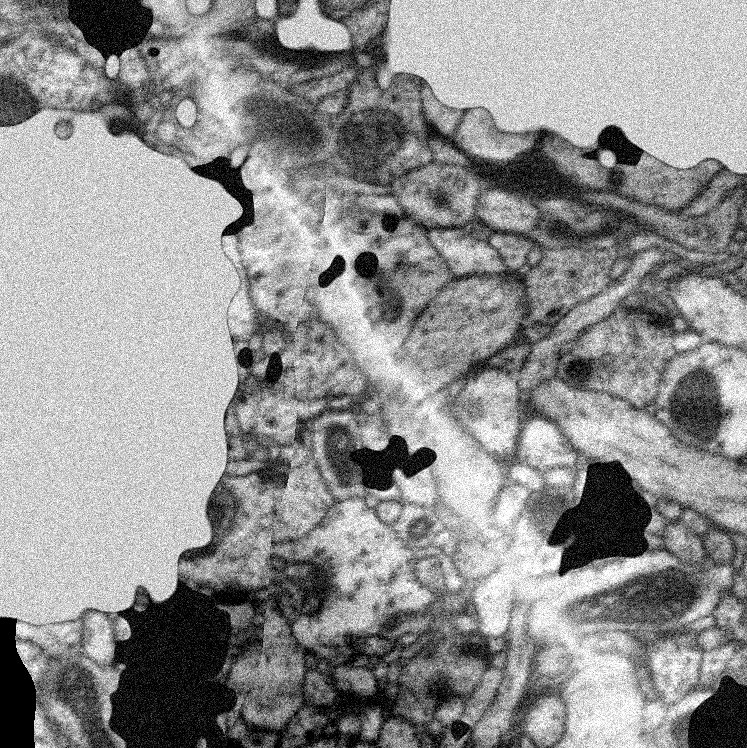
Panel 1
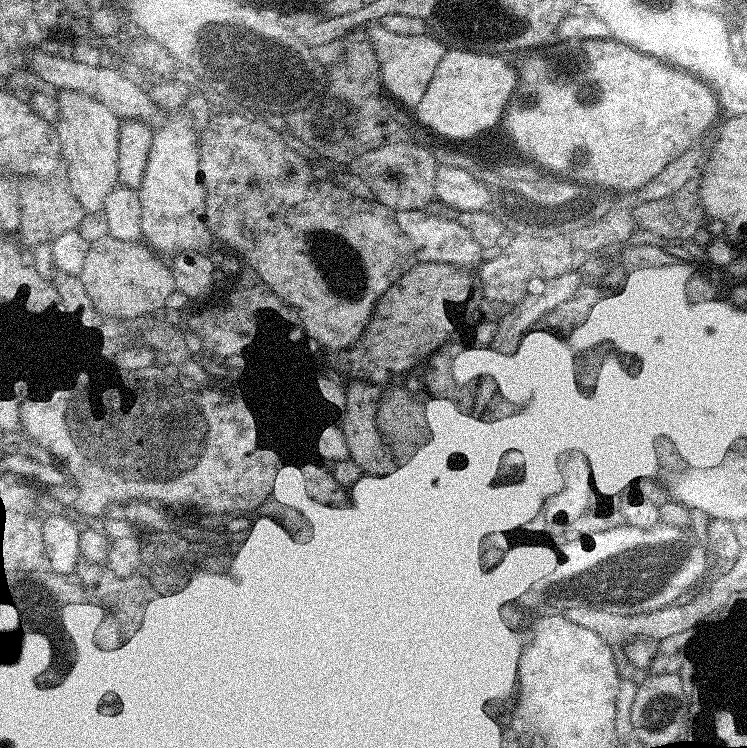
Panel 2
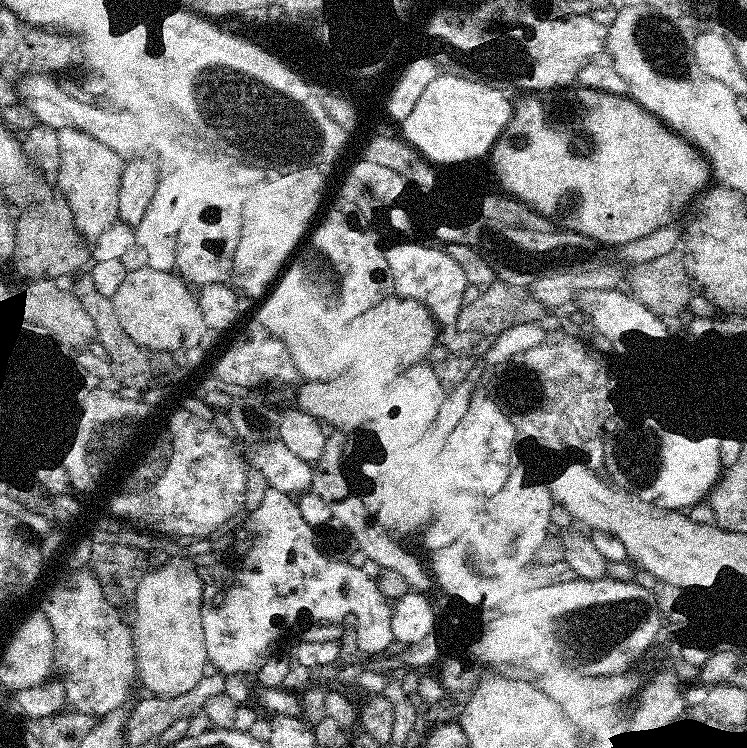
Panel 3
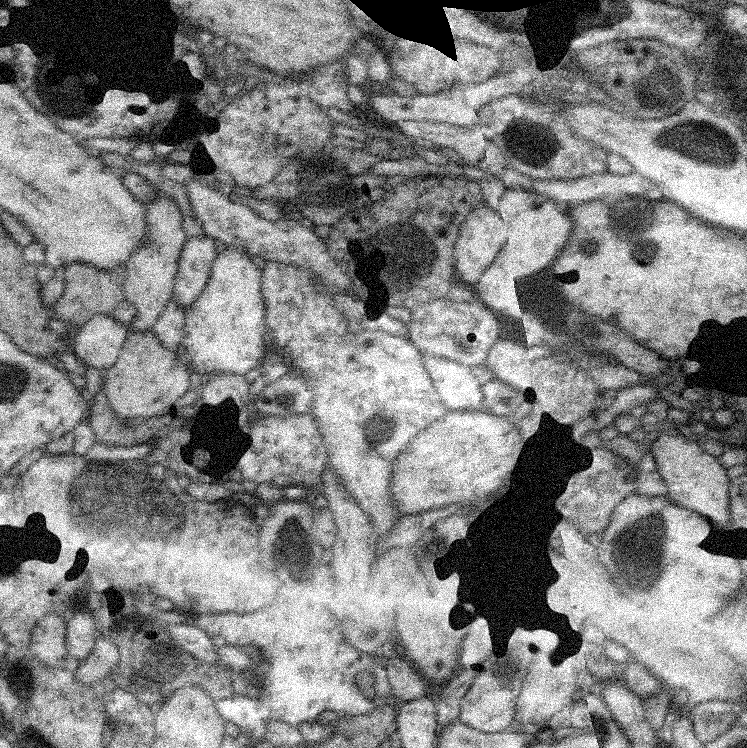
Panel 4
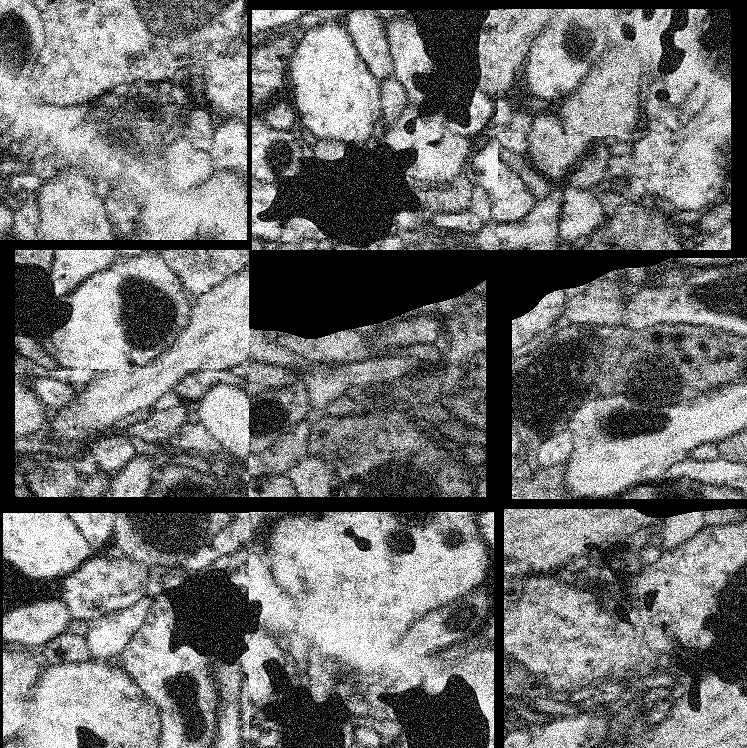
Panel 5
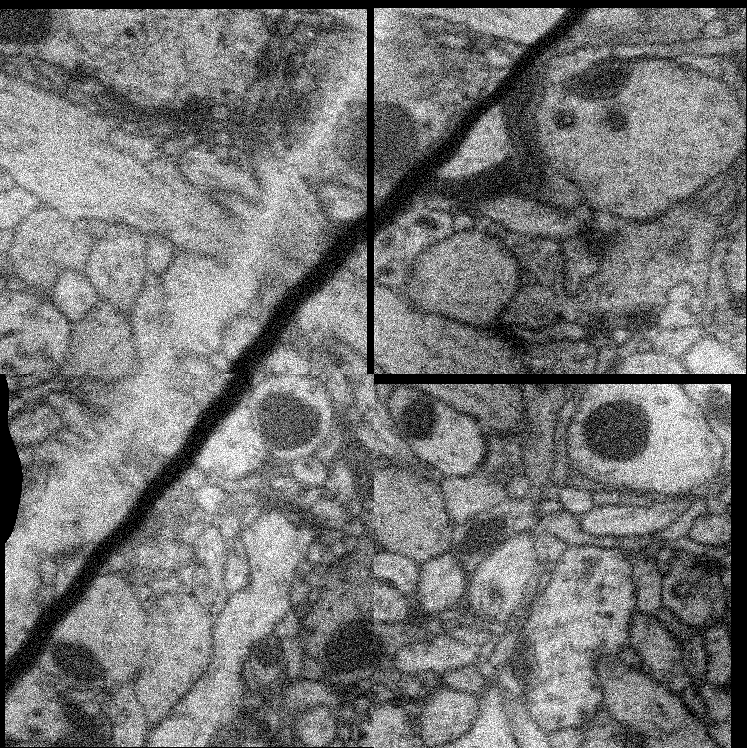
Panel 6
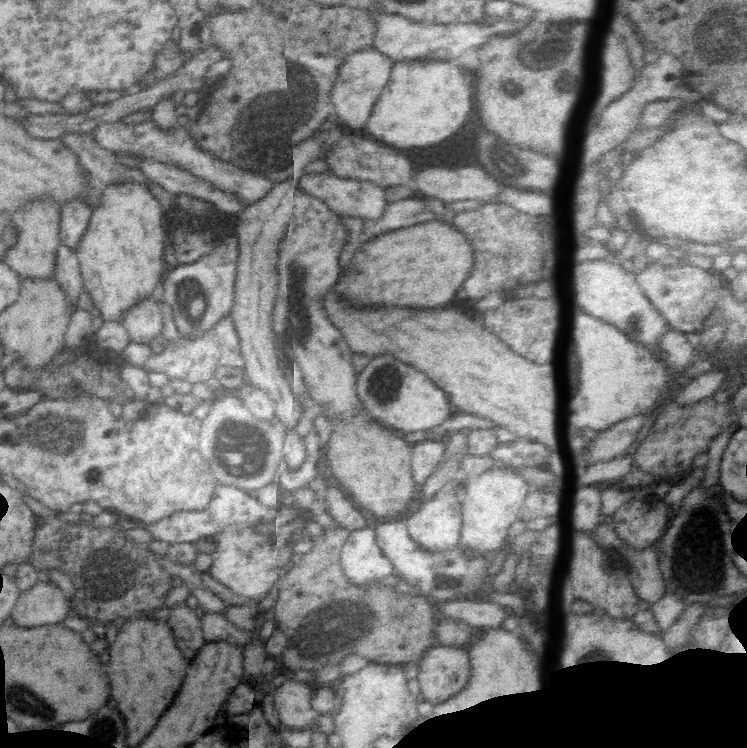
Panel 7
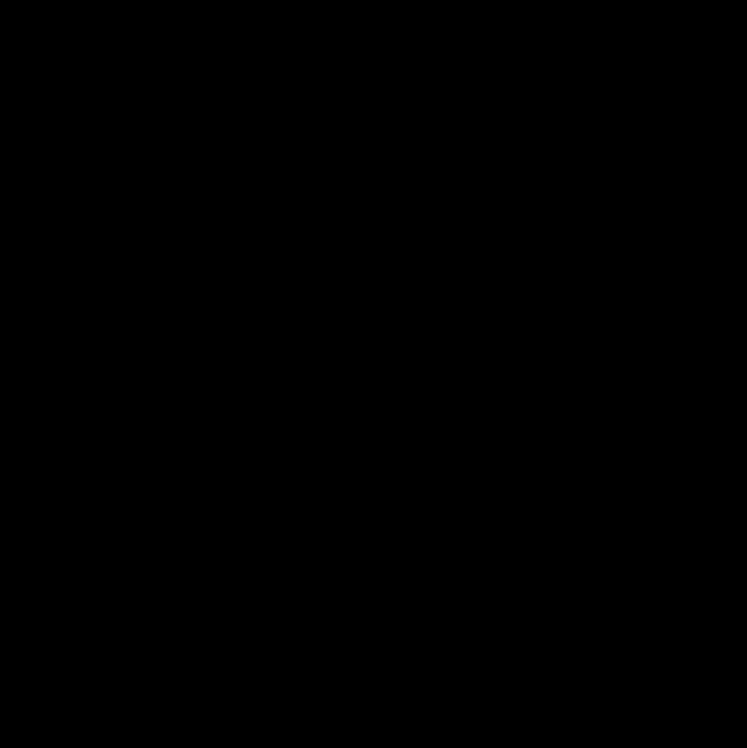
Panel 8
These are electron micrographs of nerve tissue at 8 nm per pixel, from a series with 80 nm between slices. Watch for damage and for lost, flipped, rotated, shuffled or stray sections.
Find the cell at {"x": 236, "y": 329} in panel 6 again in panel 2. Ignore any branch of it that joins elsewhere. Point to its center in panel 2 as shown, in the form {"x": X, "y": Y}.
{"x": 193, "y": 272}

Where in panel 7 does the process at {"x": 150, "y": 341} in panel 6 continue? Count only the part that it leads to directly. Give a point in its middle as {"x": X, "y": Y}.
{"x": 67, "y": 271}

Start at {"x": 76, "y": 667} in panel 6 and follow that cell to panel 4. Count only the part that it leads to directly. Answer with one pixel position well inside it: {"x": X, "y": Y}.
{"x": 58, "y": 724}

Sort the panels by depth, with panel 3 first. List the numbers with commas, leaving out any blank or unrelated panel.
3, 2, 1, 4, 5, 7, 6

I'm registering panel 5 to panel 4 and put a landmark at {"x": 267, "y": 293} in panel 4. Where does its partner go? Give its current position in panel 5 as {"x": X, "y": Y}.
{"x": 296, "y": 49}

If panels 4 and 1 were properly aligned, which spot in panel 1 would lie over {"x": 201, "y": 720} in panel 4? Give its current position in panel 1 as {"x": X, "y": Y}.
{"x": 276, "y": 647}

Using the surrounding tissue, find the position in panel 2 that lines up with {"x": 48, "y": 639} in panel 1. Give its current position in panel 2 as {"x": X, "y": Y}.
{"x": 12, "y": 560}

